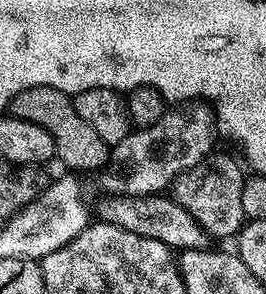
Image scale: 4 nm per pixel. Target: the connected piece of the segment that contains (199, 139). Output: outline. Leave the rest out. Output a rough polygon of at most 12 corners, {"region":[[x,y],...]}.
{"region":[[196,99],[113,146],[130,197],[163,193],[212,152],[217,122]]}

